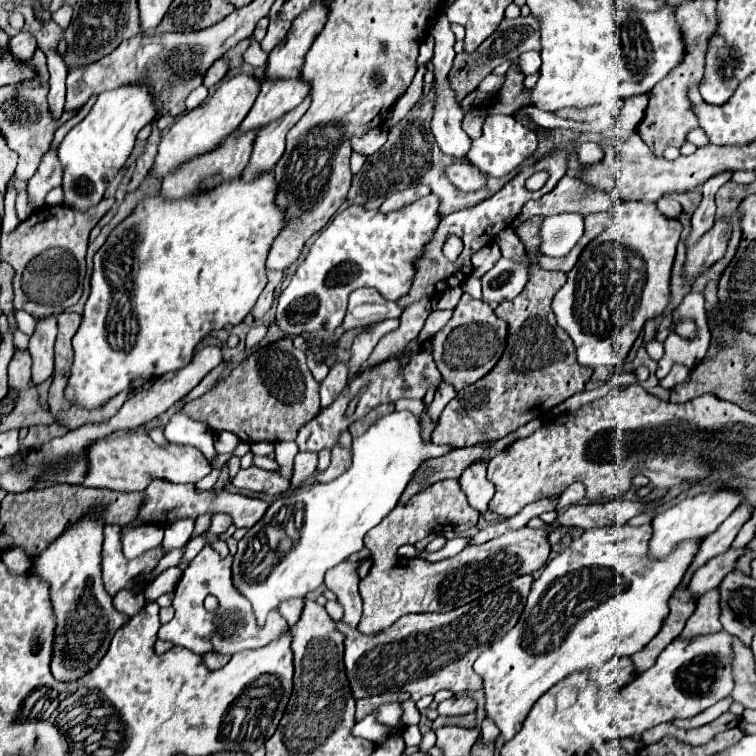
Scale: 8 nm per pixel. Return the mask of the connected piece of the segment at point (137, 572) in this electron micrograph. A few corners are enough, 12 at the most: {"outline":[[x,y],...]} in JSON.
{"outline":[[105,525],[103,583],[109,595],[147,581],[161,559],[155,547],[127,561],[119,525]]}

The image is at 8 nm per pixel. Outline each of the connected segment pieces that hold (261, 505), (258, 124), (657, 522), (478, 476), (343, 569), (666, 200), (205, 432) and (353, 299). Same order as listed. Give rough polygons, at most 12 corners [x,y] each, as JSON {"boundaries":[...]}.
{"boundaries":[[[151,479],[137,521],[163,527],[227,513],[249,529],[267,503]],[[299,79],[263,83],[237,133],[257,131],[307,97]],[[731,489],[699,493],[653,519],[655,559],[713,533],[741,503]],[[487,463],[467,467],[459,485],[469,505],[487,511],[495,485],[485,477]],[[339,563],[325,585],[343,607],[343,621],[357,627],[363,599],[357,563]],[[661,197],[657,209],[667,219],[679,219],[683,207],[671,197]],[[181,409],[165,425],[173,443],[199,447],[207,459],[215,455],[213,431]],[[371,287],[355,289],[342,327],[359,329],[403,311]]]}

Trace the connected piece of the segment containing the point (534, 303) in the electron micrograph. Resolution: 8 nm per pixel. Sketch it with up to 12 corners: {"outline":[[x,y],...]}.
{"outline":[[529,265],[495,309],[507,347],[445,405],[431,443],[517,431],[593,369],[551,309],[567,275]]}

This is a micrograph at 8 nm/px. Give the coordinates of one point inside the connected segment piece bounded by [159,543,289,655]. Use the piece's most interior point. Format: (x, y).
(231, 628)

